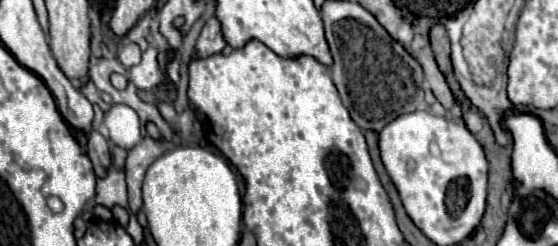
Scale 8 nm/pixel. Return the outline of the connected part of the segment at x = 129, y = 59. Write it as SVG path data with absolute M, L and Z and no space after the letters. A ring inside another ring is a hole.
M127 43L121 51L119 51L119 61L123 63L123 67L133 67L141 61L141 49L137 43Z

